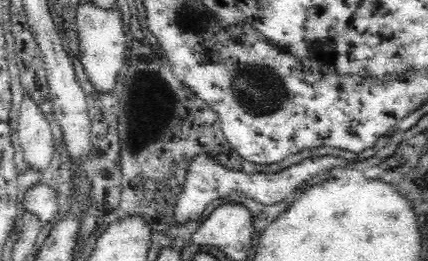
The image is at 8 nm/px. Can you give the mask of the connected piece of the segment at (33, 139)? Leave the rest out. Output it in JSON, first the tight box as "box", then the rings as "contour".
{"box":[17,97,55,174],"contour":[[[23,97],[17,135],[23,147],[25,162],[29,168],[43,174],[49,167],[55,147],[49,122],[31,97]]]}

